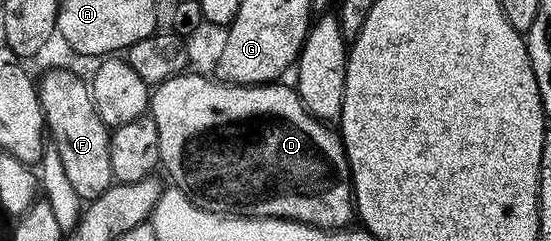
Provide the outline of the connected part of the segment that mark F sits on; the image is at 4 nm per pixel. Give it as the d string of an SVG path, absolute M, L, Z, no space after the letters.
M50 71L36 83L46 129L52 146L60 153L65 176L82 201L100 197L114 182L112 157L110 156L111 128L100 121L96 105L92 101L90 84L85 78L70 71Z

